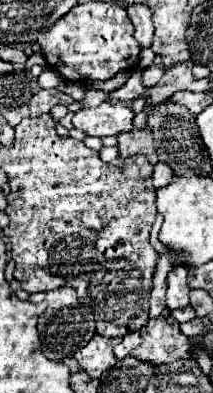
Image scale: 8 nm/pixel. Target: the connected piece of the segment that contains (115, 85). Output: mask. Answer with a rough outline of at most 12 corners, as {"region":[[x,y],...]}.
{"region":[[119,71],[113,79],[87,83],[93,89],[111,93],[119,89],[127,79],[129,71]]}

